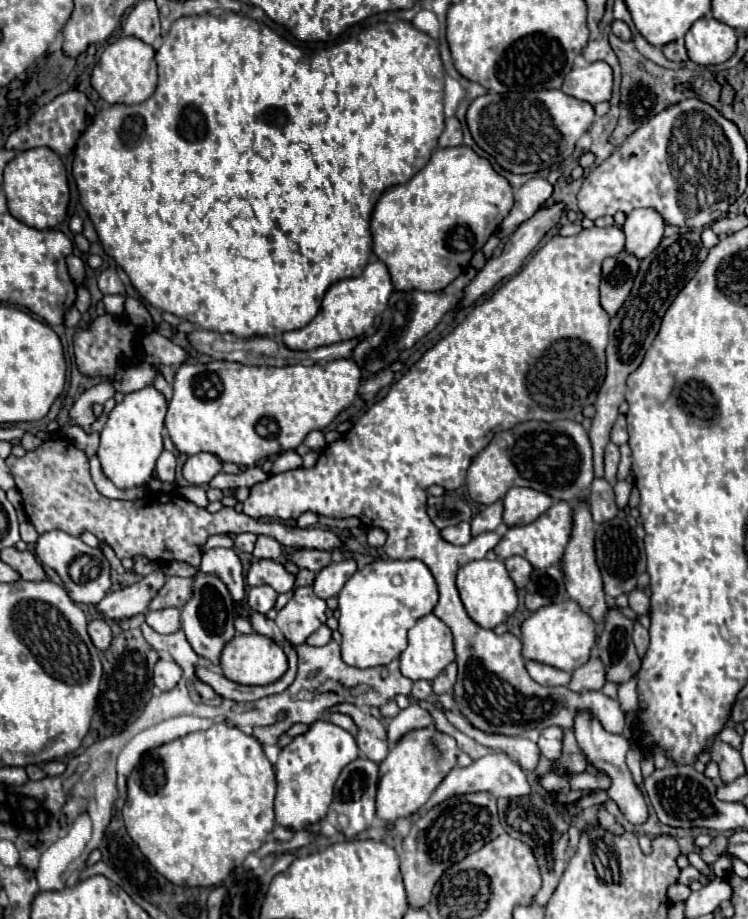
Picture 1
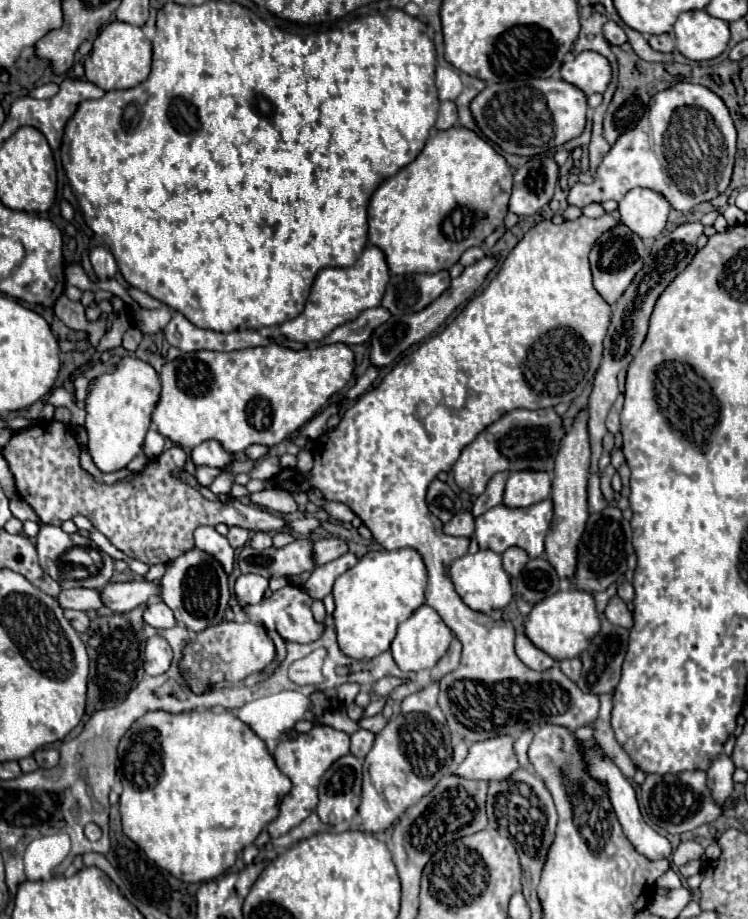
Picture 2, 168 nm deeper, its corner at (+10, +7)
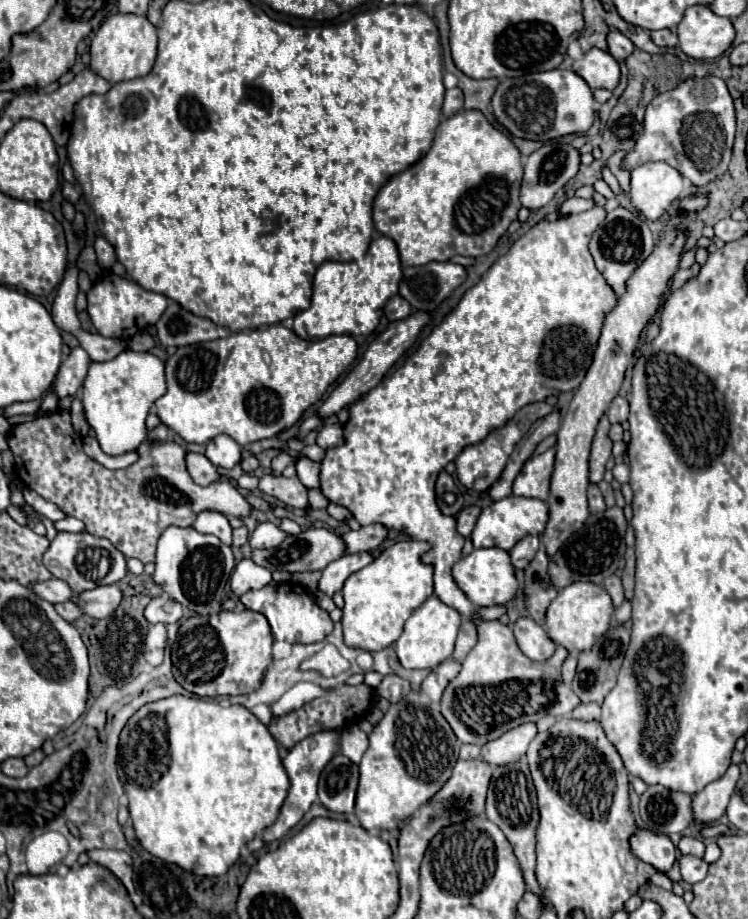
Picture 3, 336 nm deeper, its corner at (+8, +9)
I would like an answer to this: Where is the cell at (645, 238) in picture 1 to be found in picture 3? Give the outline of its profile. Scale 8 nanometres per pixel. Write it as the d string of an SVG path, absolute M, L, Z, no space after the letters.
M652 161L632 171L632 205L640 209L642 217L658 219L684 189L684 177L678 169L662 161Z

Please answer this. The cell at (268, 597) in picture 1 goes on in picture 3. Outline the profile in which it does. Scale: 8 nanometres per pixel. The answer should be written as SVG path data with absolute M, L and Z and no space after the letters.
M242 559L232 577L230 577L230 587L234 595L244 595L250 589L262 589L272 581L272 573L266 567L256 565L252 559Z

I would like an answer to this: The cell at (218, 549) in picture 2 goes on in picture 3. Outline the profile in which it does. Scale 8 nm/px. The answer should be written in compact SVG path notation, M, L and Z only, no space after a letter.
M200 511L192 527L200 533L216 535L222 543L232 545L232 527L228 523L228 517L218 511Z

